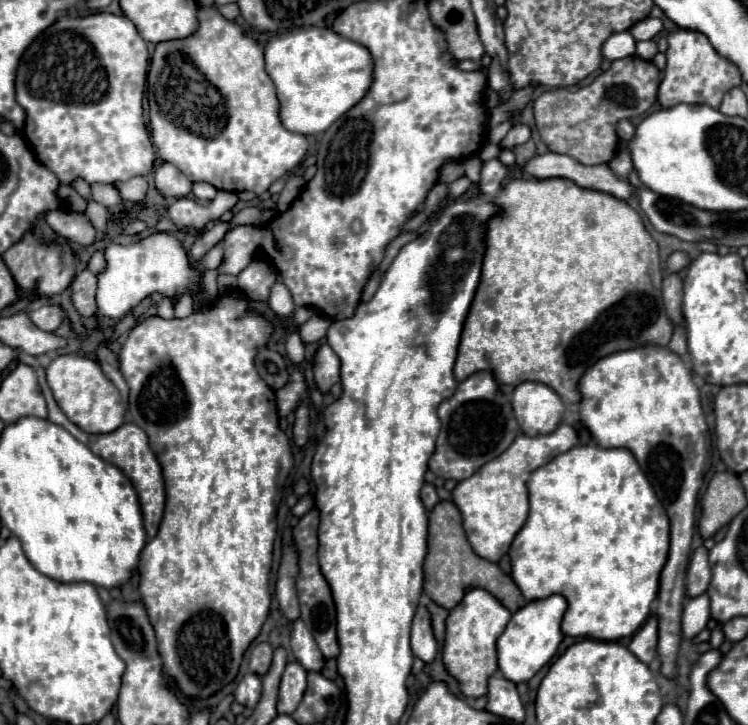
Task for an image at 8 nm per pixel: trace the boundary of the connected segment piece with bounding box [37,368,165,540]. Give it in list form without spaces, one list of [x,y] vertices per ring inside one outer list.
[[[37,368],[39,370],[39,384],[41,384],[41,390],[45,394],[45,400],[47,400],[47,408],[49,408],[49,420],[53,420],[55,424],[61,424],[65,430],[69,430],[77,440],[81,440],[85,446],[89,446],[95,454],[99,454],[103,460],[109,460],[111,464],[115,464],[119,470],[123,470],[123,474],[133,482],[135,490],[137,490],[137,496],[139,496],[139,504],[141,504],[141,514],[143,514],[143,526],[145,526],[145,532],[147,532],[147,540],[153,540],[153,536],[157,534],[157,528],[161,524],[161,516],[163,516],[163,508],[165,508],[165,486],[163,486],[163,476],[161,476],[161,468],[155,460],[155,454],[151,452],[149,444],[147,444],[147,436],[145,432],[141,432],[139,426],[135,424],[123,424],[119,426],[115,432],[111,434],[87,434],[83,432],[81,428],[77,428],[73,422],[67,420],[67,416],[59,410],[57,402],[53,400],[53,394],[45,382],[45,372],[43,368]]]

